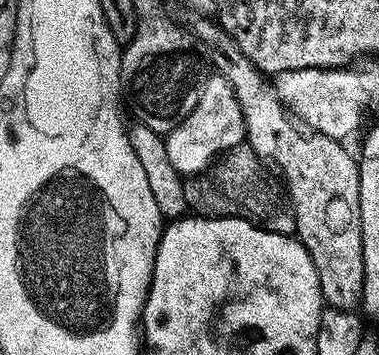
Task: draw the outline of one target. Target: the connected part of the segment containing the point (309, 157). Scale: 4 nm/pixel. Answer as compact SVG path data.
M201 19L198 20L198 25L195 25L195 36L202 46L210 45L213 48L213 61L217 64L216 72L220 76L226 77L231 83L233 90L235 91L237 98L239 99L239 105L243 111L243 119L245 120L245 135L248 145L260 155L263 159L274 161L275 164L281 168L280 176L283 178L284 188L287 190L287 200L295 215L295 223L297 224L296 238L303 243L303 247L307 247L307 251L311 255L311 259L315 263L315 271L319 275L319 283L321 284L321 300L330 309L347 309L350 311L356 310L361 304L361 296L363 295L363 232L360 230L360 209L359 209L359 191L360 191L360 167L358 165L358 158L352 153L349 154L344 149L342 142L336 137L328 137L322 133L314 133L310 131L306 126L298 123L292 116L287 115L287 110L284 105L277 99L277 94L272 88L269 89L265 86L266 78L262 76L258 70L254 69L253 64L237 50L237 46L233 44L231 38L225 34L224 29L220 24L213 19Z

